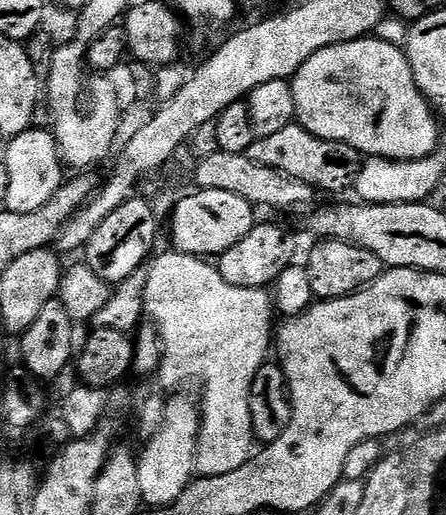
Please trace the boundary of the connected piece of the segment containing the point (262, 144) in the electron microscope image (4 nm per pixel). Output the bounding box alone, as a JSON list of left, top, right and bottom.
[245,124,364,194]

